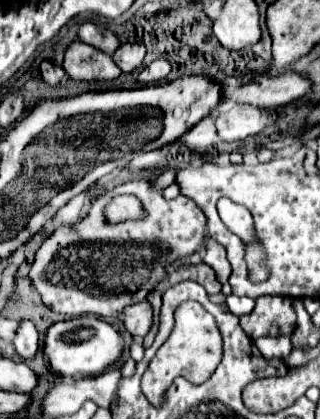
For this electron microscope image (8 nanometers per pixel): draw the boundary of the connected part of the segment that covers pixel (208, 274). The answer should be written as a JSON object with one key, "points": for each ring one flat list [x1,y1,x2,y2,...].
{"points":[[206,263,190,265,190,267,182,267,182,269,172,271,172,273,148,295,148,301,150,301,152,307,154,307,154,327,152,327,150,333,144,337,144,347,146,347,146,349,154,343,154,337,156,337,156,331,158,331,158,315,160,315,162,293,164,293,168,287,172,287,172,285,176,285,176,283,180,283,180,281,188,281,188,279,200,283,200,285,208,291,208,295,214,295,214,293,220,293,220,291,222,291,222,285,218,283,214,269,212,269,210,265,206,265]]}

